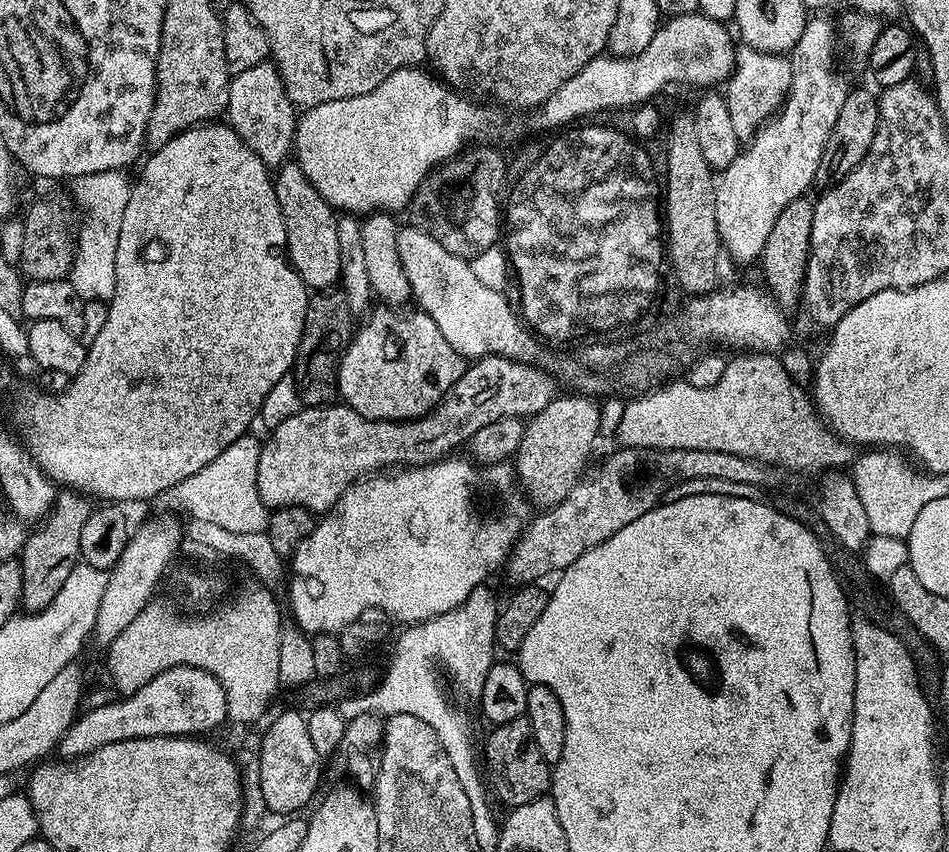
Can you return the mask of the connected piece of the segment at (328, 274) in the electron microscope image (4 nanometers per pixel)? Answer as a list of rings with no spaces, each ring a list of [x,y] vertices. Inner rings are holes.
[[[285,162],[275,169],[276,197],[282,210],[282,222],[286,222],[286,255],[292,269],[302,278],[310,290],[332,290],[340,283],[342,257],[338,254],[338,216],[314,190],[310,178],[295,162]]]

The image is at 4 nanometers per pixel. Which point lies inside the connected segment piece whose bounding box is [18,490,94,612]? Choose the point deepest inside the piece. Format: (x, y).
(49, 556)

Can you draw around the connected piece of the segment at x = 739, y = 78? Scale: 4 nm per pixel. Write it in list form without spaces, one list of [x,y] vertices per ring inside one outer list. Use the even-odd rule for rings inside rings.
[[[747,46],[737,47],[736,65],[726,81],[722,95],[730,112],[731,124],[741,142],[751,140],[760,125],[779,112],[780,107],[784,105],[785,96],[788,95],[791,81],[792,61],[787,55],[775,56]]]

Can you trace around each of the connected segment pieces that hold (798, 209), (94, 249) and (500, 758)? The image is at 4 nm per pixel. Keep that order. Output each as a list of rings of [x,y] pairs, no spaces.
[[[801,198],[790,202],[774,222],[770,238],[766,238],[764,252],[758,267],[764,271],[763,283],[773,300],[781,309],[789,310],[801,303],[804,290],[804,273],[808,271],[808,251],[810,250],[810,230],[814,226],[814,203],[811,199]]]
[[[123,171],[95,172],[79,177],[80,189],[76,192],[76,204],[84,211],[84,225],[79,225],[74,240],[74,259],[70,279],[81,300],[109,301],[114,294],[114,254],[118,252],[118,234],[122,230],[122,214],[126,214],[126,202],[132,193],[132,184]]]
[[[527,715],[495,725],[491,731],[484,744],[484,756],[492,767],[492,784],[501,802],[514,809],[545,795],[550,788],[550,765],[542,758],[534,742]]]

